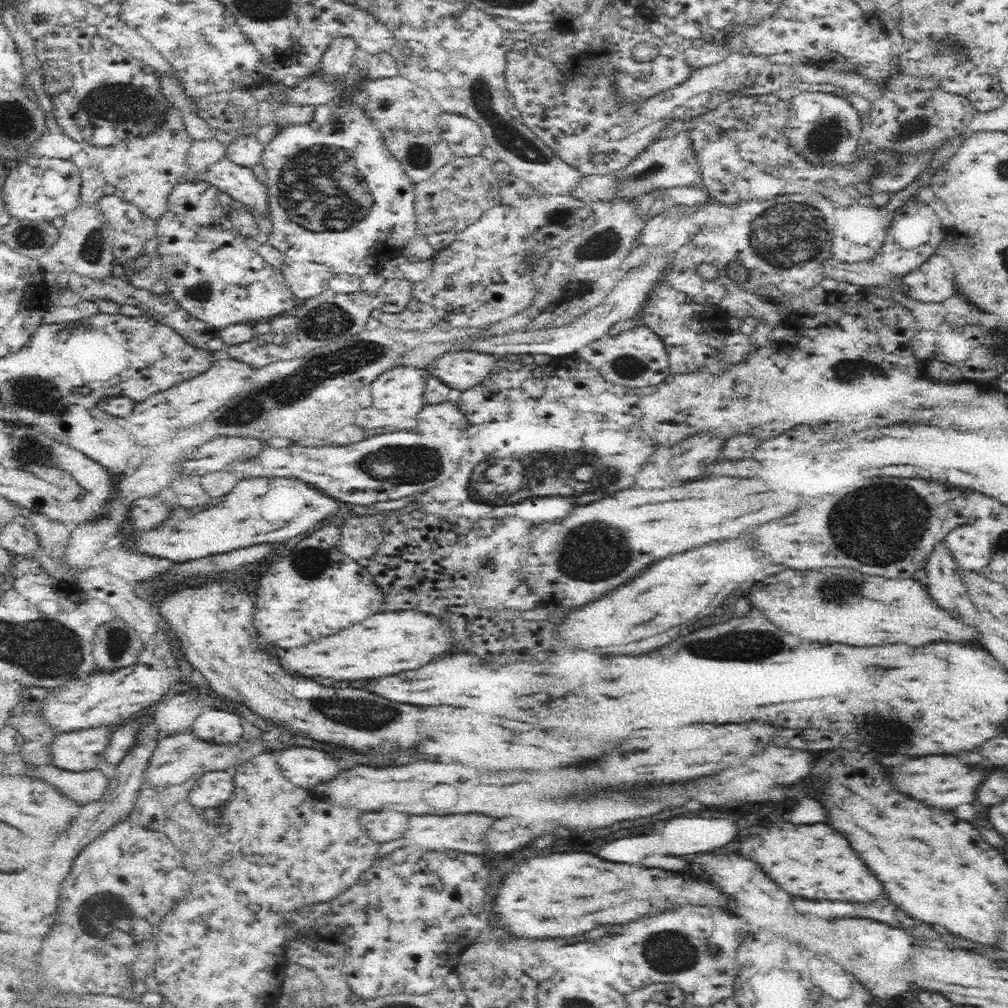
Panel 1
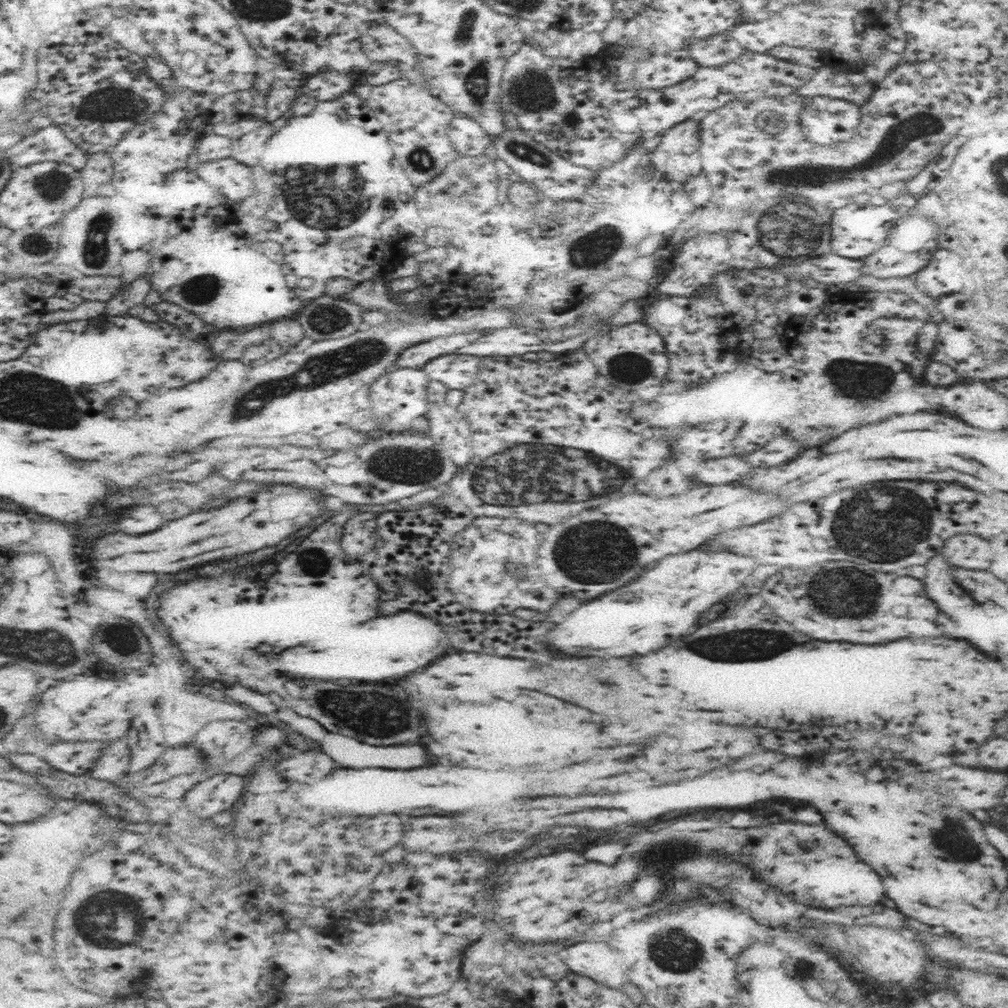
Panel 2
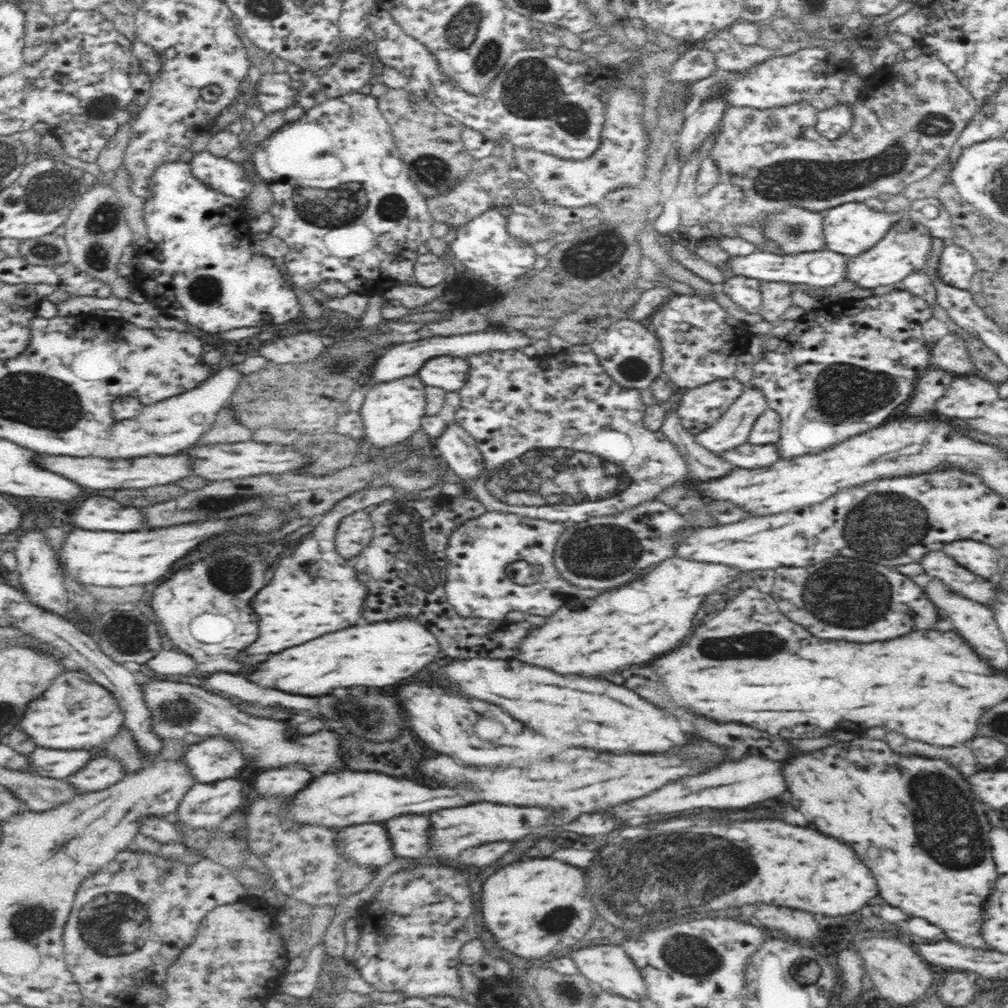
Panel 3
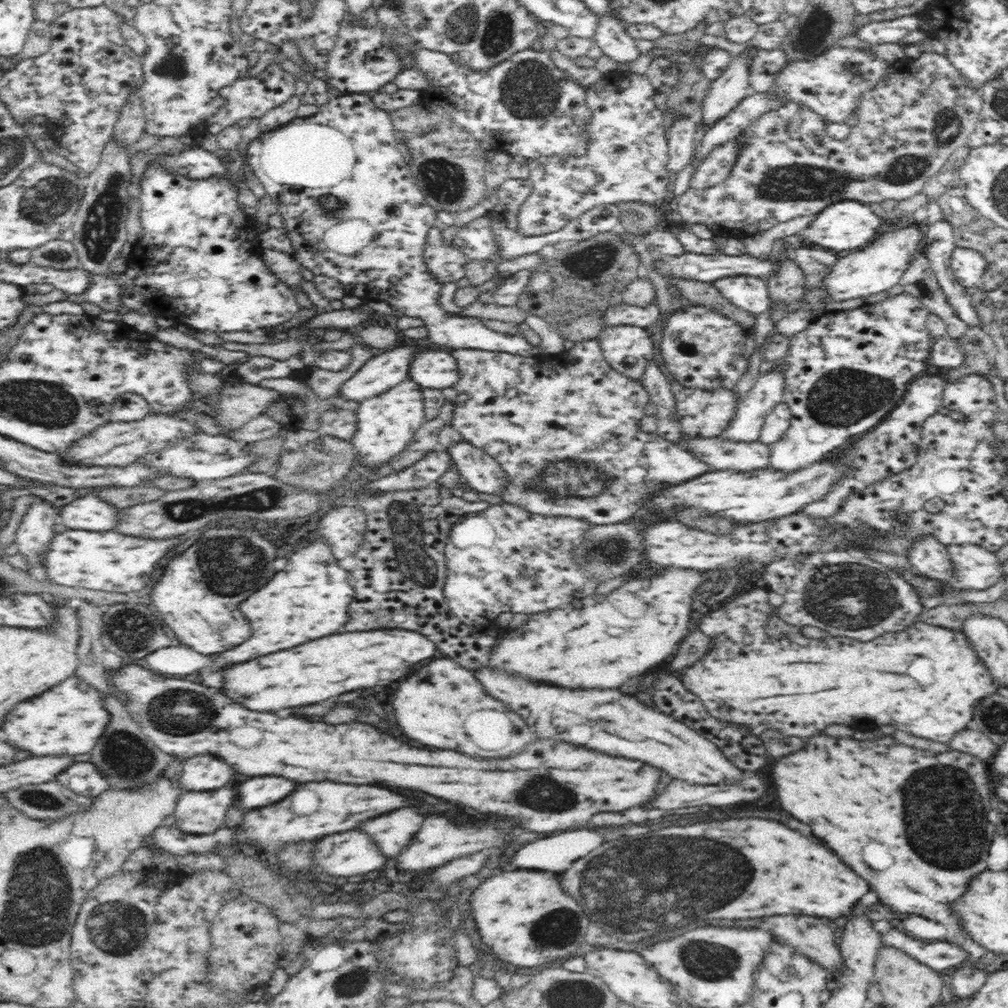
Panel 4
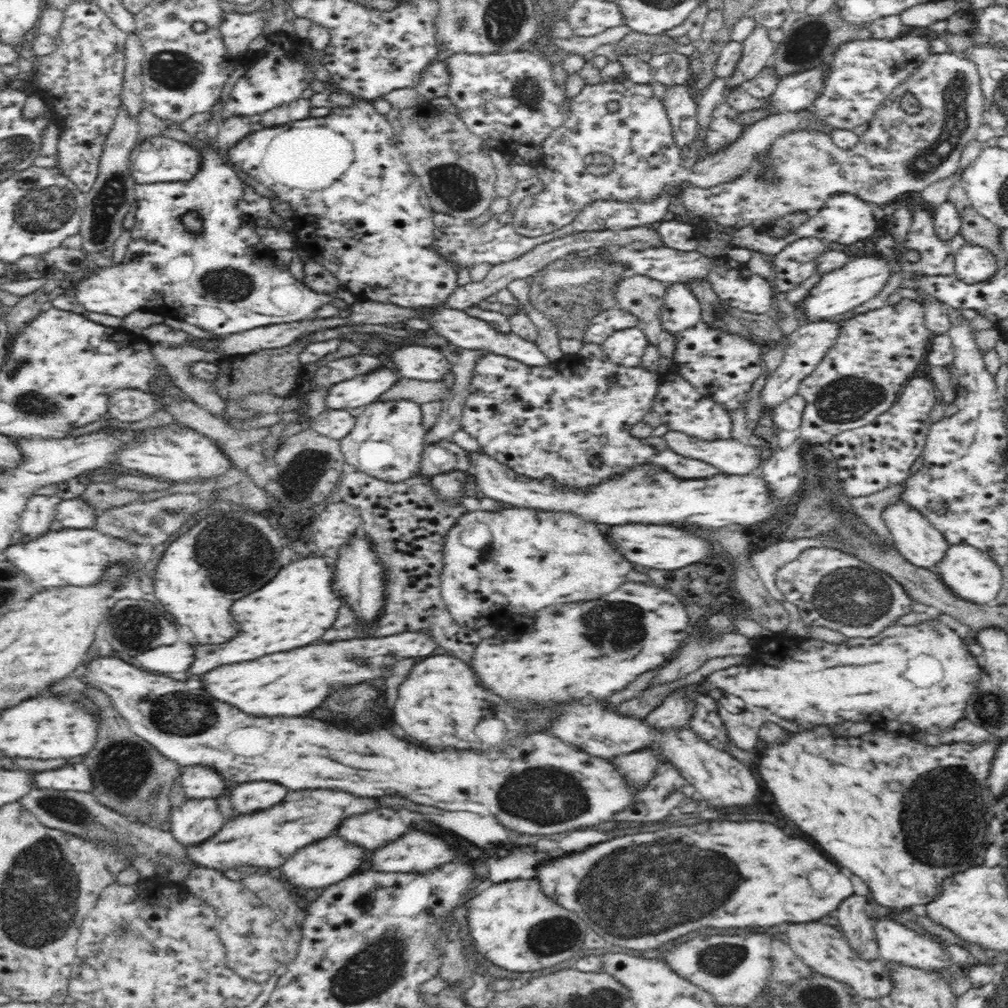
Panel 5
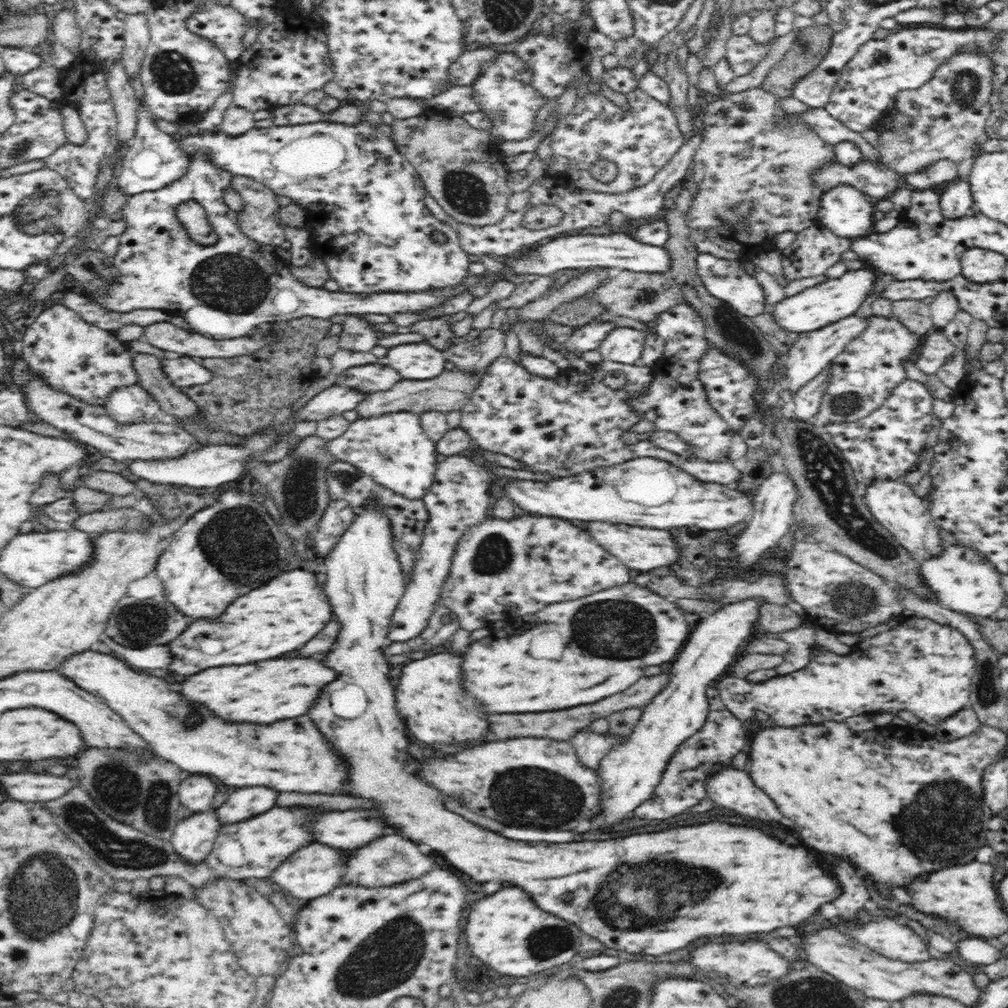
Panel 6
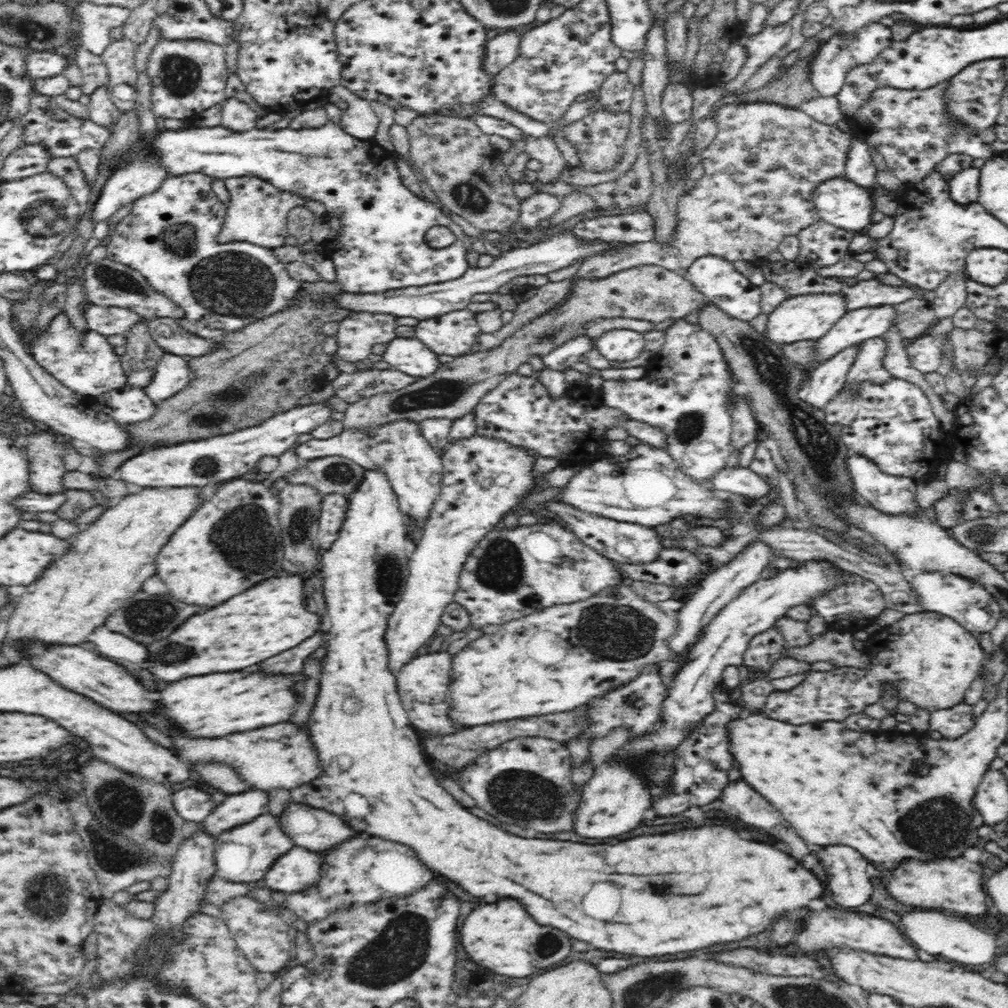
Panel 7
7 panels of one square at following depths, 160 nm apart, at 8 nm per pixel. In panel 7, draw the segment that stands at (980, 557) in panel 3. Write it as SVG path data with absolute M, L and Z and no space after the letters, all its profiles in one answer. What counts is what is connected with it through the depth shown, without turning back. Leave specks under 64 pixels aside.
M921 571L910 583L918 593L918 603L926 612L935 612L953 618L958 624L973 634L991 632L998 619L1002 617L1002 607L976 580L964 575Z

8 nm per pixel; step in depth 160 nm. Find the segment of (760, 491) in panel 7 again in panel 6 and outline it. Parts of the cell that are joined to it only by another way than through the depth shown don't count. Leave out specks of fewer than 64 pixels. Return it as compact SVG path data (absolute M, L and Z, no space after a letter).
M660 449L658 454L654 454L654 458L682 468L684 472L688 472L690 476L694 476L702 482L716 482L716 484L726 484L728 486L728 484L732 484L740 478L739 470L734 468L731 462L705 462L696 458L679 456L663 449Z

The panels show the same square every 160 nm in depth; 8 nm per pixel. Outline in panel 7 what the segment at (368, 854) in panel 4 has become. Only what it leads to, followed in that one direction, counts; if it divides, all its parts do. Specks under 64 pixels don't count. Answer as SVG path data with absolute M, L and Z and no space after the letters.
M292 848L266 872L261 885L282 893L296 893L312 886L318 880L322 856L312 850Z

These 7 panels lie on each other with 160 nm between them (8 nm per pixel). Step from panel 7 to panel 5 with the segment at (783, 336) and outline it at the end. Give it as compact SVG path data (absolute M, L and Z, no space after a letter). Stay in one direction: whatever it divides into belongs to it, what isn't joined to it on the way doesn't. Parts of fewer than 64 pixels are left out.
M882 254L850 257L842 268L822 275L820 281L809 291L808 296L795 307L806 315L807 322L827 321L832 316L852 311L855 306L860 306L870 298L874 298L884 288L890 276L888 259Z

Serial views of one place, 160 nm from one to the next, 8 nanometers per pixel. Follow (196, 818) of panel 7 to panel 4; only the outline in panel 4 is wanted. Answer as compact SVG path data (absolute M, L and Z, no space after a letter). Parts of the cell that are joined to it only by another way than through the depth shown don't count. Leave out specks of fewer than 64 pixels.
M200 754L183 762L179 782L190 791L216 790L226 786L234 778L234 770L224 760L212 754Z

